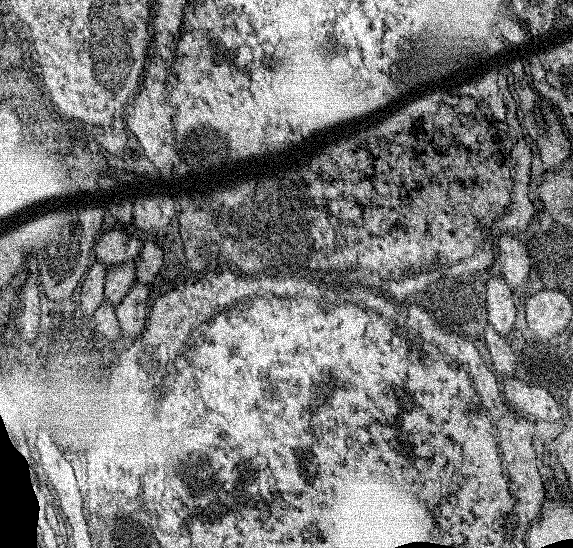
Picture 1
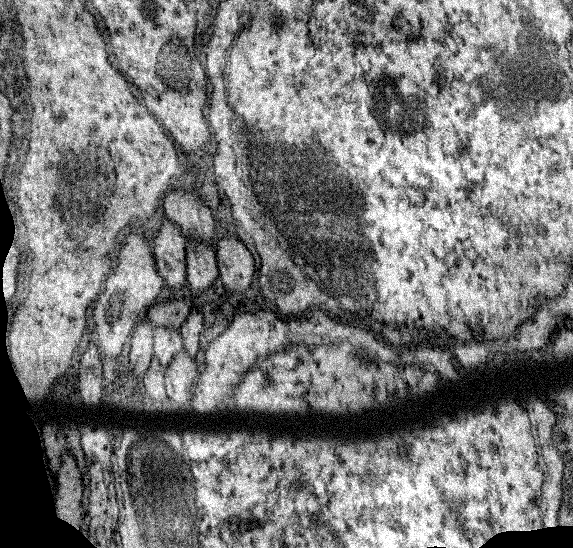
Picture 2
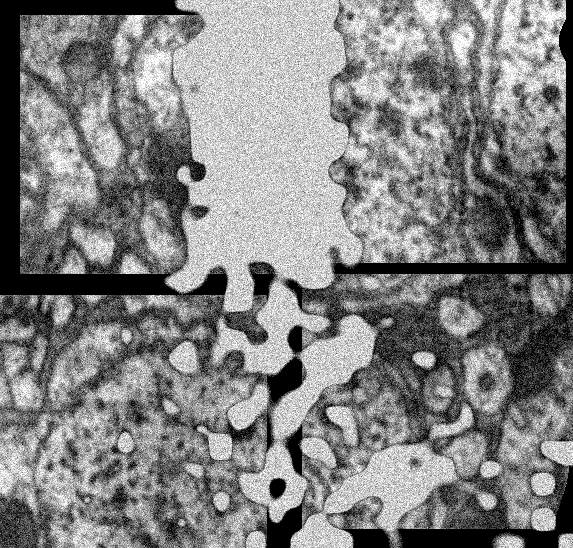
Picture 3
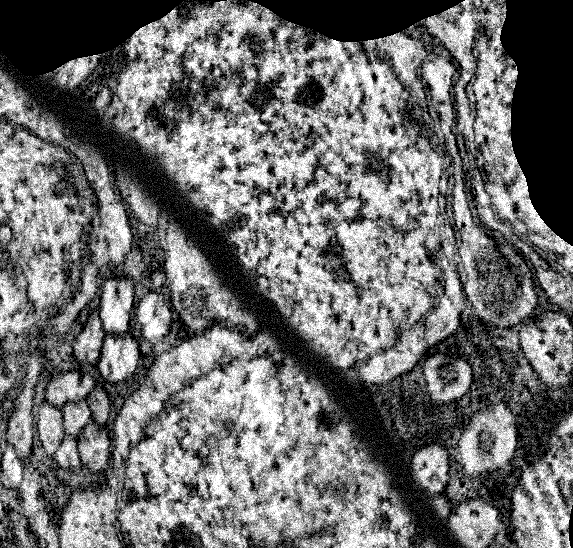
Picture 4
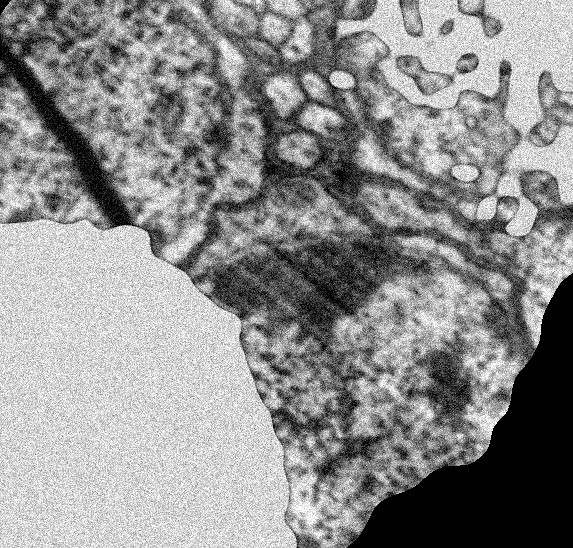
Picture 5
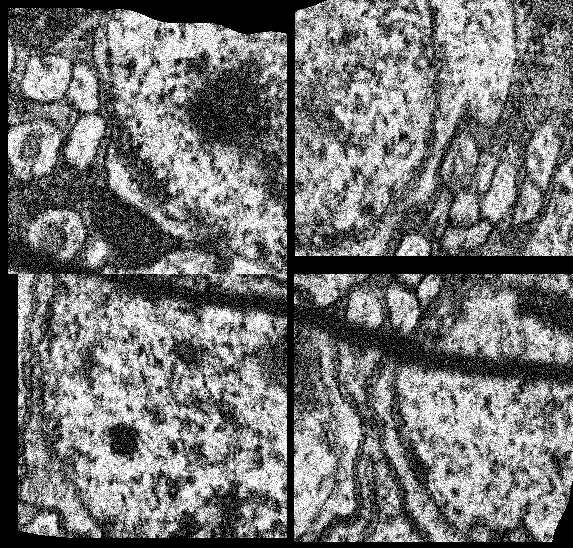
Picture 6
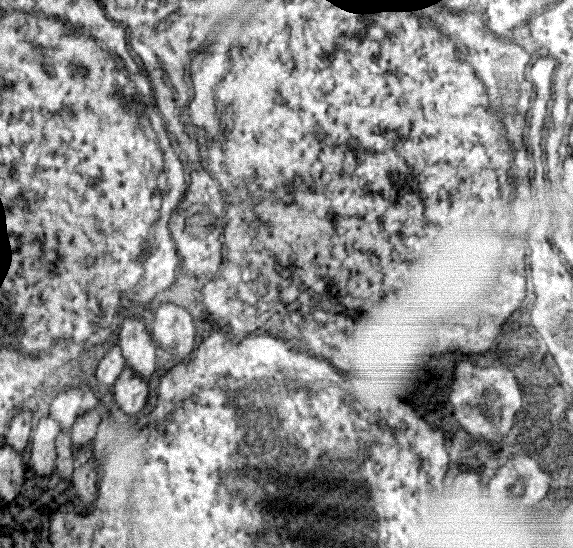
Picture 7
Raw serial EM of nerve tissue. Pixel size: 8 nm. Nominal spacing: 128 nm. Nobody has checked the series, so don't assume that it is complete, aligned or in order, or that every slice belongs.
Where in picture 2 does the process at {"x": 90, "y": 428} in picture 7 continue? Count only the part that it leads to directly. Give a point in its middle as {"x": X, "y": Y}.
{"x": 167, "y": 343}

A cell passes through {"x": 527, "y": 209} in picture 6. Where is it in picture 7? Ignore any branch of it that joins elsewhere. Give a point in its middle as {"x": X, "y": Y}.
{"x": 17, "y": 436}

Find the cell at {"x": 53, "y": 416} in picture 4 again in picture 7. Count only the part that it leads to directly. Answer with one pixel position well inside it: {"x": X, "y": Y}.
{"x": 44, "y": 456}

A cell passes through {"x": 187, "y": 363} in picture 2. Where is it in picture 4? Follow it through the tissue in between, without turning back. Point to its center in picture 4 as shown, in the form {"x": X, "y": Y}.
{"x": 93, "y": 445}

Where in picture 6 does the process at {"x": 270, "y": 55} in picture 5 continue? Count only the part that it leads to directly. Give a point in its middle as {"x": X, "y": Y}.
{"x": 438, "y": 220}

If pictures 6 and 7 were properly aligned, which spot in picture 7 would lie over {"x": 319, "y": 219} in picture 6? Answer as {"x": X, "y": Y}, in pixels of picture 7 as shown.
{"x": 228, "y": 396}

